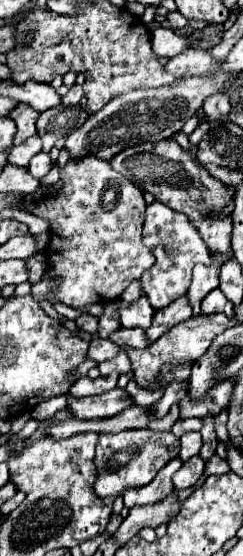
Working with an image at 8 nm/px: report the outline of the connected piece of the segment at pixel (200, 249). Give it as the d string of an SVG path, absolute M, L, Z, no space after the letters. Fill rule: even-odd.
M153 200L147 206L145 214L145 226L143 226L143 244L153 252L155 264L141 276L141 286L145 290L145 296L149 298L151 306L155 310L161 310L169 306L177 296L183 296L191 284L191 270L195 264L209 264L211 252L207 244L201 240L199 232L189 224L187 216L181 212L171 210L169 206L161 204L159 200Z

